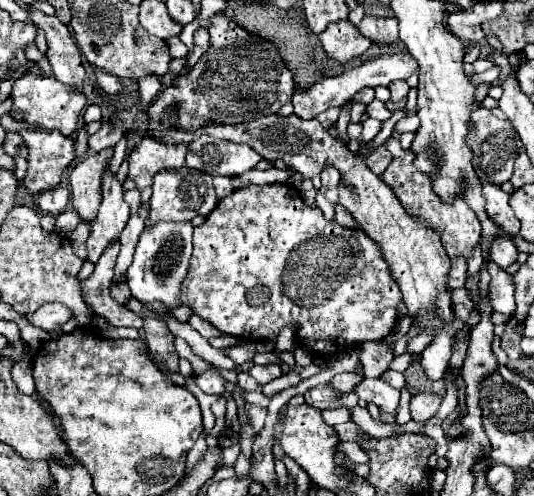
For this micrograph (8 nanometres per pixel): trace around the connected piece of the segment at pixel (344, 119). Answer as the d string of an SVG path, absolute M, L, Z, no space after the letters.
M352 101L347 105L347 109L341 109L340 115L337 121L337 129L340 135L340 138L343 142L345 142L347 145L350 142L349 137L347 136L347 126L350 122L350 108L352 106Z

